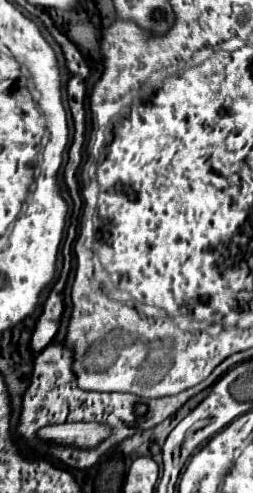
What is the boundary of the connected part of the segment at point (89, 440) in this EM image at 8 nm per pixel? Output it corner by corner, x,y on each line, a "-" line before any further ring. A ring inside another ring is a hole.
61,423
49,425
39,431
39,435
47,441
57,443
73,443
77,447
93,447
105,437
109,437
109,427
99,423

